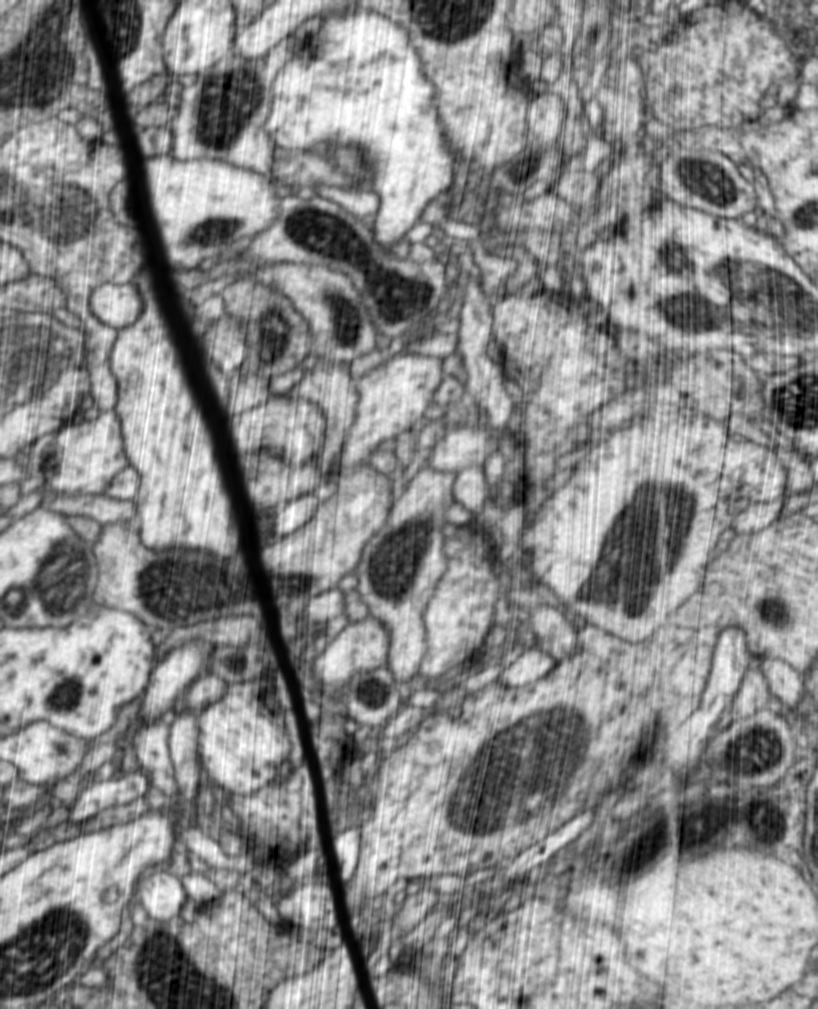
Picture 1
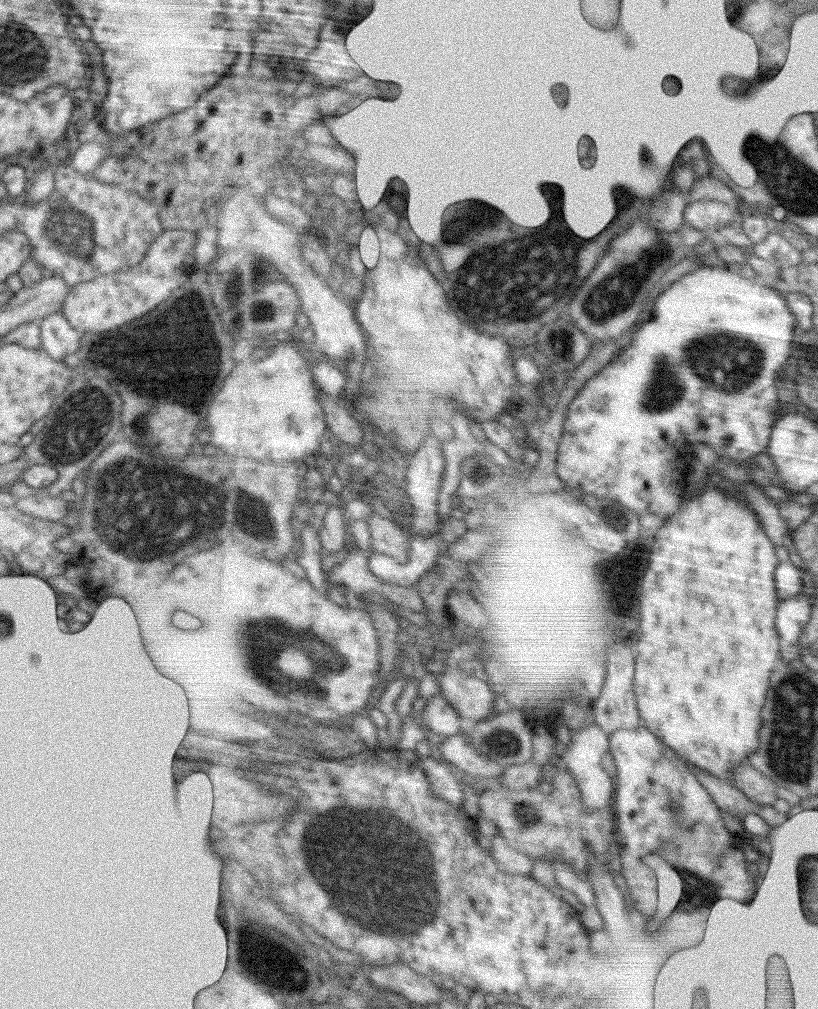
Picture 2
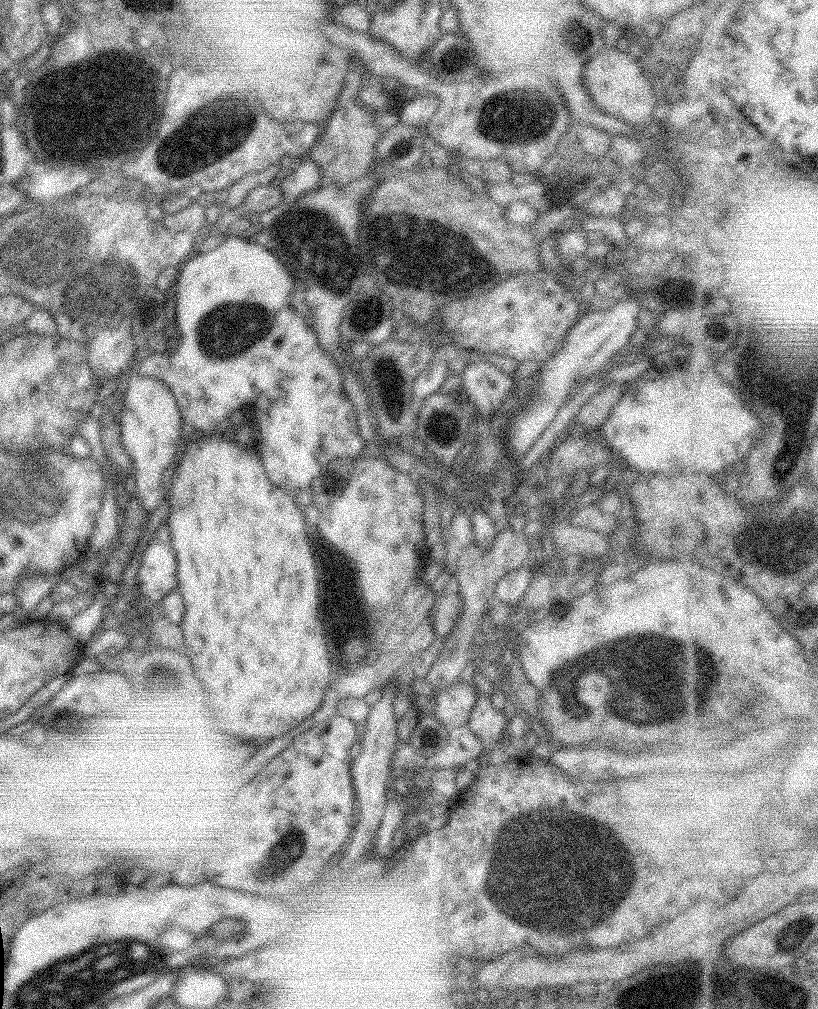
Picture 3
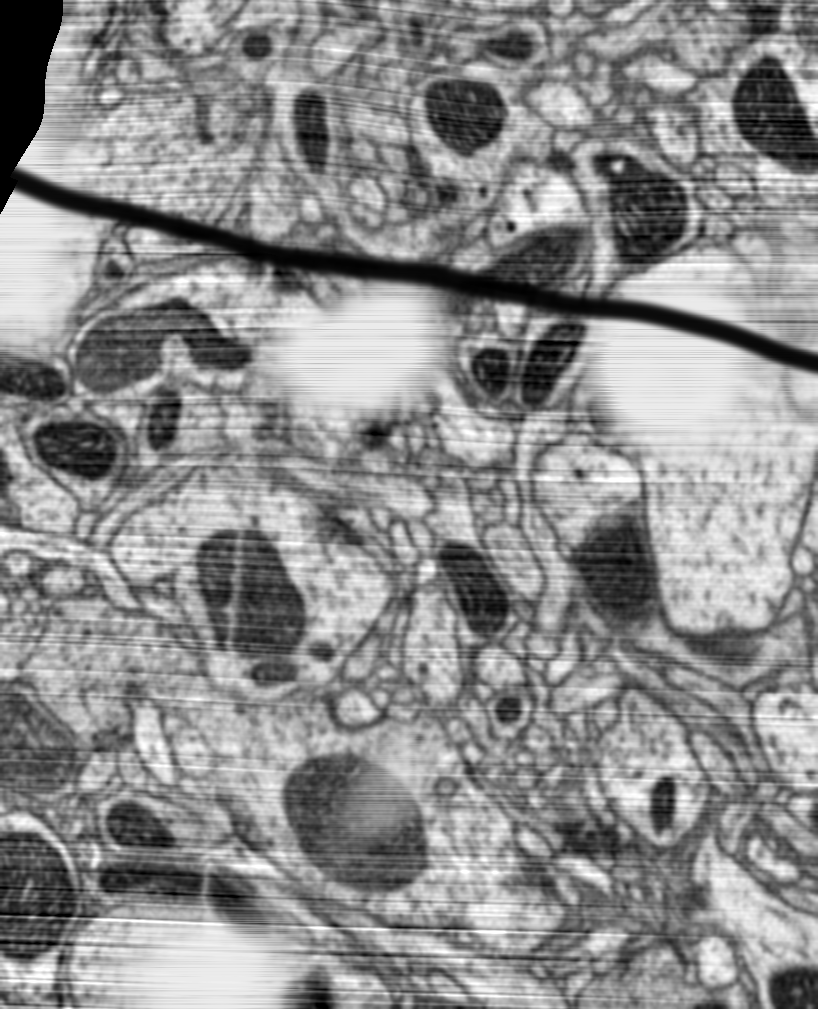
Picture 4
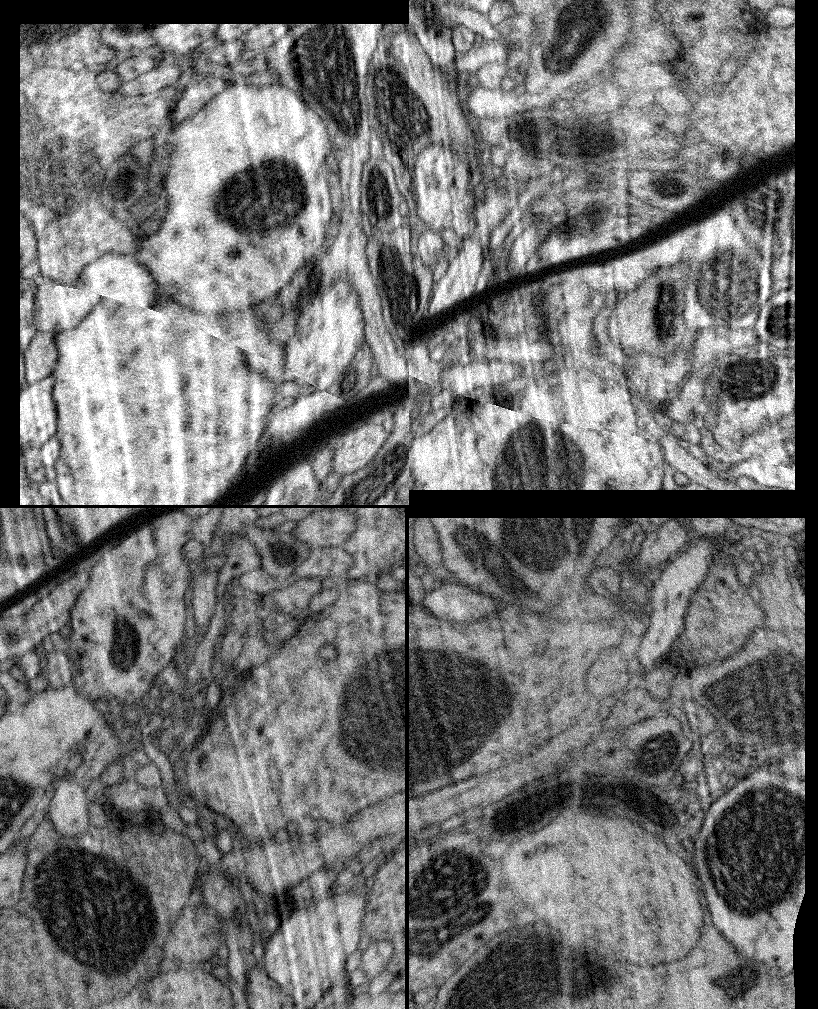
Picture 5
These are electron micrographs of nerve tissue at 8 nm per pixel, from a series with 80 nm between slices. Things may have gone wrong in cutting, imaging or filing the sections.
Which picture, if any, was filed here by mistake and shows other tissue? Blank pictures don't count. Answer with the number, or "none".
none

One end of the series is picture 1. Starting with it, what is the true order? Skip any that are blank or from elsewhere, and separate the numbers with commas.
1, 4, 5, 3, 2

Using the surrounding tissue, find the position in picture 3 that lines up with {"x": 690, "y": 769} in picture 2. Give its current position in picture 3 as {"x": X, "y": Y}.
{"x": 276, "y": 756}

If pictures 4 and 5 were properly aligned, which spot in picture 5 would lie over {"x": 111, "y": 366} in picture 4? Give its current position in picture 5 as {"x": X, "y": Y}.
{"x": 727, "y": 294}

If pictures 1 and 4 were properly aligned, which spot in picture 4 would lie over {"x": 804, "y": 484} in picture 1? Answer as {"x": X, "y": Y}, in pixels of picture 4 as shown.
{"x": 96, "y": 549}

